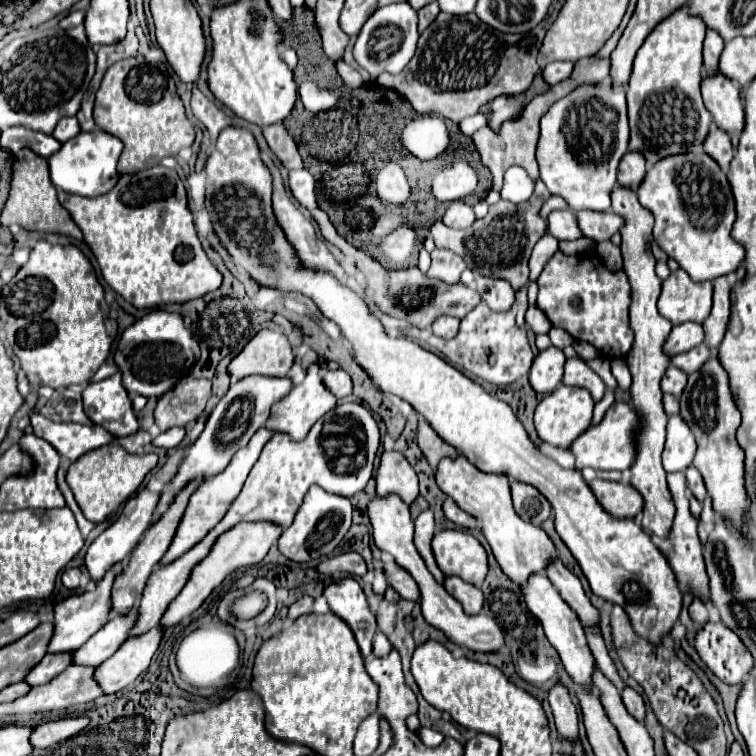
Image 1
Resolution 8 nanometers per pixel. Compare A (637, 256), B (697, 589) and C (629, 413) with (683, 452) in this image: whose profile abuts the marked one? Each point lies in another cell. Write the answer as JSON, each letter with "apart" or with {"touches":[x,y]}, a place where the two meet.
{"A":{"touches":[663,447]},"B":{"touches":[676,471]},"C":"apart"}

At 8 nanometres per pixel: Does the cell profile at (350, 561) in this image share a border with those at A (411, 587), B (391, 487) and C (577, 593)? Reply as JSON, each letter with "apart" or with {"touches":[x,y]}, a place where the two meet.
{"A":"apart","B":"apart","C":"apart"}

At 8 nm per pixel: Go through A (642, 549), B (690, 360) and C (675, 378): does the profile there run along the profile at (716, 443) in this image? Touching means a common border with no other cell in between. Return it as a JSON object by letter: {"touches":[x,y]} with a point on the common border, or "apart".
{"A":"apart","B":{"touches":[702,365]},"C":{"touches":[684,387]}}

